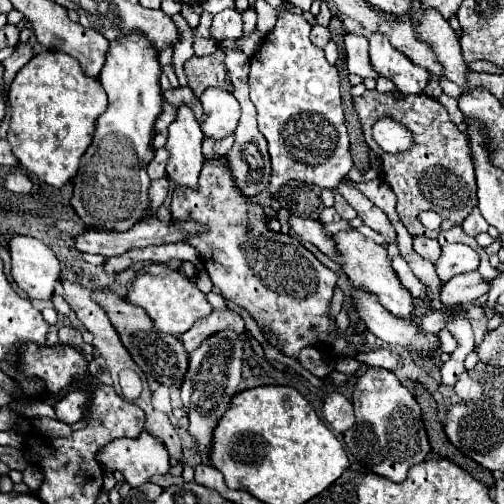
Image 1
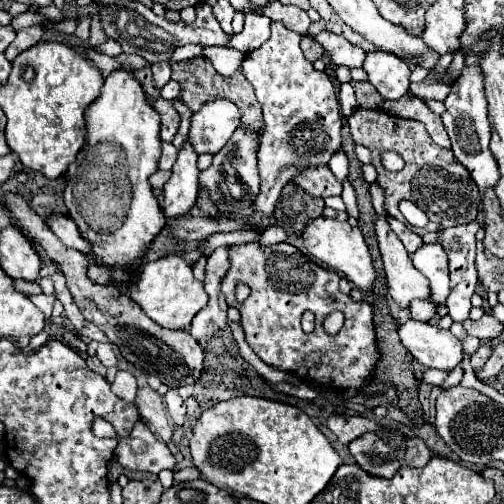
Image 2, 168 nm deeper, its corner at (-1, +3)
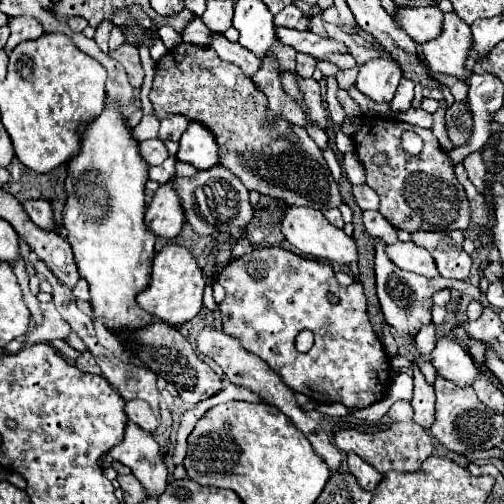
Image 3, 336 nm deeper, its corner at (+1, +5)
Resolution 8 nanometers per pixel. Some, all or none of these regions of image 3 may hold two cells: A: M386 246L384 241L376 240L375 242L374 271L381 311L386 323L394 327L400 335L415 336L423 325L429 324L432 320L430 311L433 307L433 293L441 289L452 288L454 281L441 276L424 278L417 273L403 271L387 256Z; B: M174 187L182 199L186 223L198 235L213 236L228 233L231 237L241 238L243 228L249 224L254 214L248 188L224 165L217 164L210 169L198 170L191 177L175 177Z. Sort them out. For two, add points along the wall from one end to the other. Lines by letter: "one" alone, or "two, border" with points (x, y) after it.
A: one
B: one

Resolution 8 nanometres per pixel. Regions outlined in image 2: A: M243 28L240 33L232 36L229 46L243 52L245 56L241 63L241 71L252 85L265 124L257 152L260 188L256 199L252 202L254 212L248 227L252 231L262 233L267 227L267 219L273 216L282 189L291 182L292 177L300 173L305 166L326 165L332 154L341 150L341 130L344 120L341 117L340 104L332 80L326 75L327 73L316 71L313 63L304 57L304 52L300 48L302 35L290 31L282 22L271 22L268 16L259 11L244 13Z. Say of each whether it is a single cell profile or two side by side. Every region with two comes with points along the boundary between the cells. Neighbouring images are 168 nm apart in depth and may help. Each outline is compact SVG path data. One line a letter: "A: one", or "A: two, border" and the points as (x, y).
A: two, border (271, 22), (268, 38), (245, 56)

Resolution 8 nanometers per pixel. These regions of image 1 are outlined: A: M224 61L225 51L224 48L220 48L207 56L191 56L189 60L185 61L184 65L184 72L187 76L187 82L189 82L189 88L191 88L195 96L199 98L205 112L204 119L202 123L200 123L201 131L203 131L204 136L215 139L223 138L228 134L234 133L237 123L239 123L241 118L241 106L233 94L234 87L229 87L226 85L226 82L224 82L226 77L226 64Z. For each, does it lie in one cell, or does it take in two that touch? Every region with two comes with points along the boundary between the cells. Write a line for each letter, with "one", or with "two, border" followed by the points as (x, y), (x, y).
A: two, border (232, 93), (222, 87), (209, 85), (198, 97)

